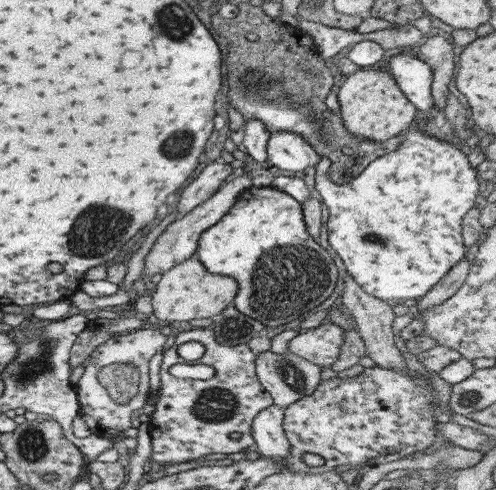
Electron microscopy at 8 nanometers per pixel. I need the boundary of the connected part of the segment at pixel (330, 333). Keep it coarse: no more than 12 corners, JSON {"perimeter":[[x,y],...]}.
{"perimeter":[[330,321],[289,340],[287,351],[319,365],[339,356],[342,328]]}

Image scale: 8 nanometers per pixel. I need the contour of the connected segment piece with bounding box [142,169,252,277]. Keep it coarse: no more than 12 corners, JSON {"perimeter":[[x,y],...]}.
{"perimeter":[[250,170],[218,186],[155,238],[143,274],[195,254],[199,235],[251,186]]}

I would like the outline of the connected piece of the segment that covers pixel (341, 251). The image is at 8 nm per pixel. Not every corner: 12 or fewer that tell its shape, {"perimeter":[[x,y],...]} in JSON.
{"perimeter":[[389,57],[421,118],[347,184],[314,166],[327,242],[365,293],[422,297],[463,258],[468,157],[417,128],[432,72]]}

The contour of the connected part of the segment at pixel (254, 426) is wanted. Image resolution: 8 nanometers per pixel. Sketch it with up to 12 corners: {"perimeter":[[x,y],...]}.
{"perimeter":[[271,404],[252,418],[259,457],[288,463],[282,408]]}

